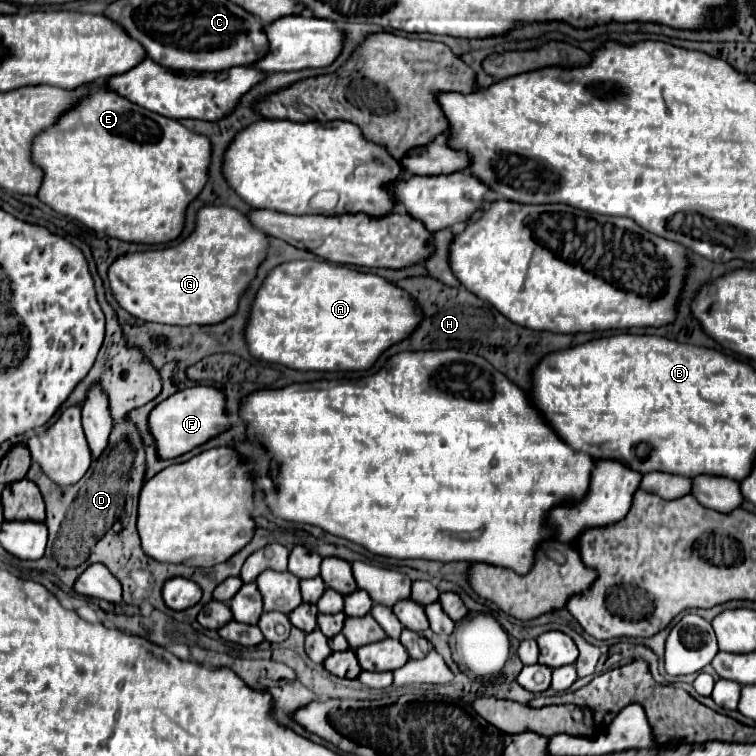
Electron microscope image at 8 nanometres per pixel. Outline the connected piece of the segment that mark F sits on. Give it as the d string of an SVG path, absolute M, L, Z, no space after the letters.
M196 385L162 401L148 417L150 433L156 439L158 455L162 459L174 459L198 445L204 445L212 437L228 431L234 425L234 419L228 415L226 395L212 385Z

